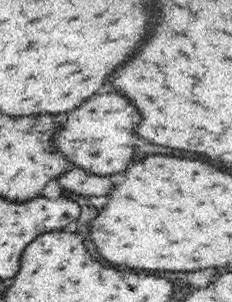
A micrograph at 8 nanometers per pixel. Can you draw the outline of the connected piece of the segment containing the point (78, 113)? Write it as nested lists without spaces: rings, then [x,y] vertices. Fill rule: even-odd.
[[[108,92],[102,96],[90,98],[84,106],[68,114],[66,122],[59,126],[51,143],[63,155],[69,158],[73,167],[90,170],[92,174],[116,174],[124,172],[132,162],[134,154],[134,128],[142,122],[142,114],[136,106],[118,92]]]

